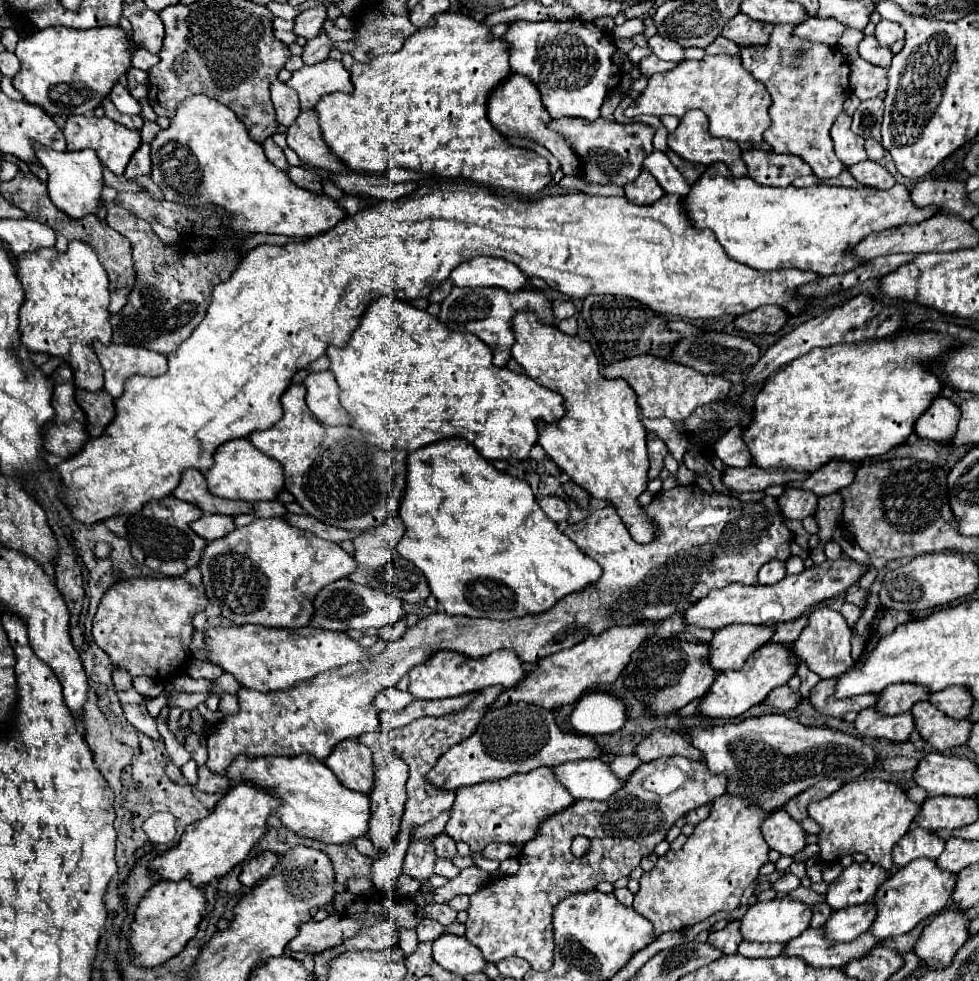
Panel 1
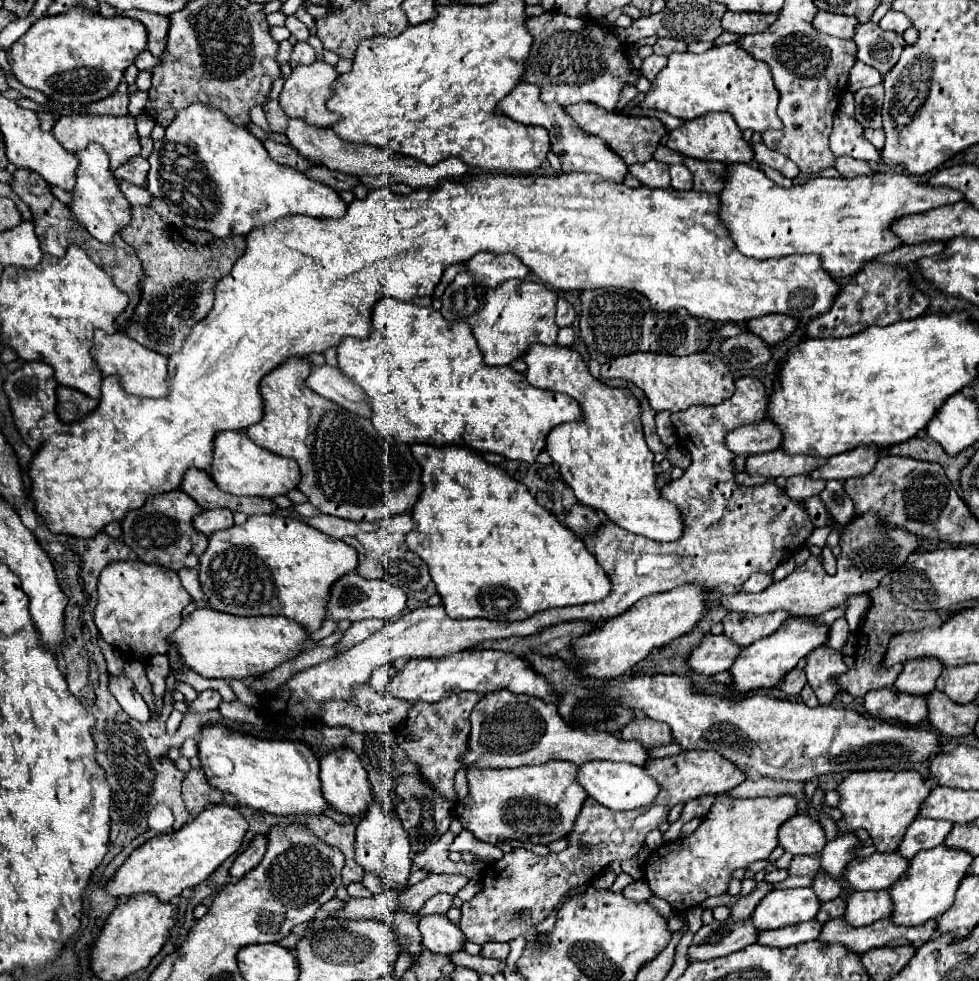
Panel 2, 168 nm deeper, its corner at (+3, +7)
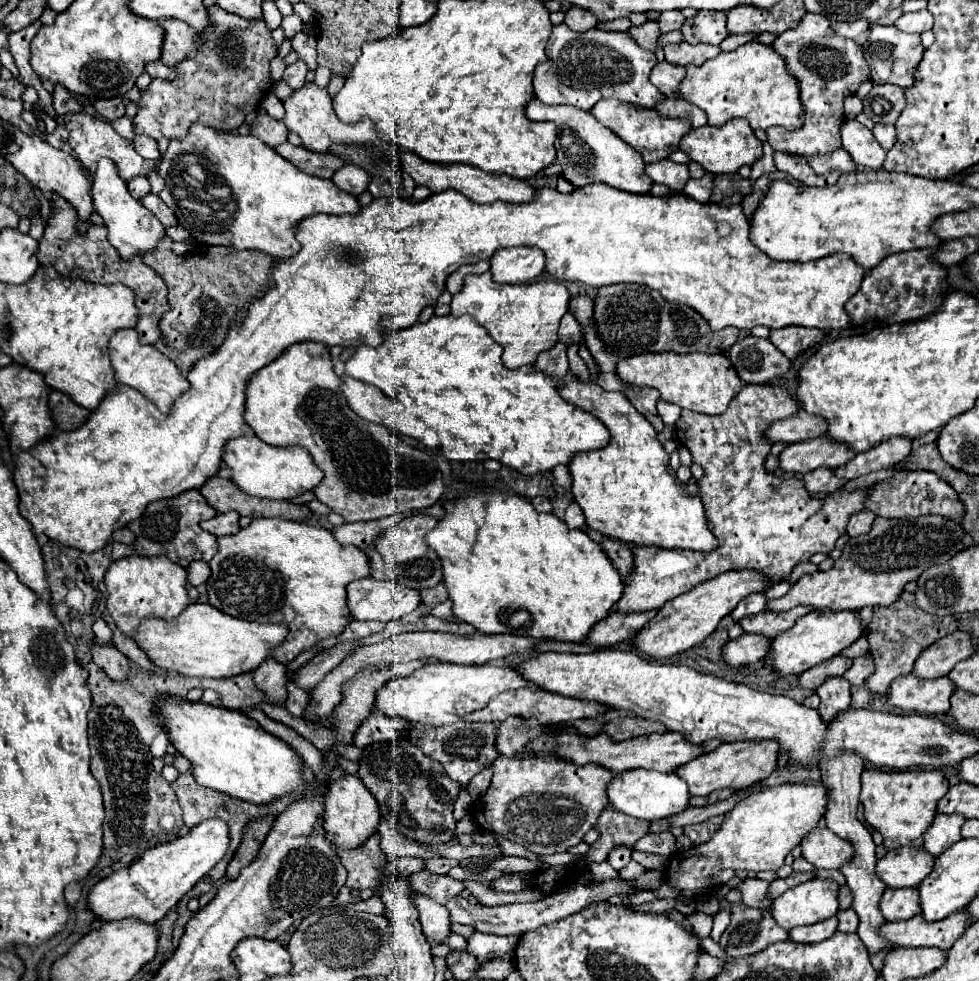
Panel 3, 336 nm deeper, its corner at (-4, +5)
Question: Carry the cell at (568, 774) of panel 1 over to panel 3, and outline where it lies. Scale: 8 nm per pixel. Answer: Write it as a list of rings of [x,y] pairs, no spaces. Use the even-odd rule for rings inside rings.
[[[631,770],[631,772],[617,774],[615,780],[609,784],[609,804],[615,810],[649,822],[681,814],[691,806],[689,800],[691,800],[691,794],[689,794],[687,782],[679,778],[675,772],[663,774],[655,770]]]

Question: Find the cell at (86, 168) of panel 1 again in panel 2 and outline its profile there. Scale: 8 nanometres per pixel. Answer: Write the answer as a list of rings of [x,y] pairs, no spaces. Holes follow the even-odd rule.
[[[90,144],[86,150],[76,152],[76,158],[80,160],[76,168],[76,186],[70,192],[72,200],[68,204],[72,218],[76,224],[84,226],[96,240],[110,244],[112,236],[120,232],[122,226],[126,226],[130,214],[130,202],[122,196],[114,174],[108,168],[108,156],[104,154],[104,148],[100,144]]]

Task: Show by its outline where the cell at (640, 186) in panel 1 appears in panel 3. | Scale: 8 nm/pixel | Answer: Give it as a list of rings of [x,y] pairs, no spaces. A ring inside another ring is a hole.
[[[659,160],[653,164],[645,166],[647,176],[657,182],[657,184],[665,184],[669,186],[671,192],[683,192],[683,186],[689,180],[689,170],[685,164],[675,164],[671,160]]]

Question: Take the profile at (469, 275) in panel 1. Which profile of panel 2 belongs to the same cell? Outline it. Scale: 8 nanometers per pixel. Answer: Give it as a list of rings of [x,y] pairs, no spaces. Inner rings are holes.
[[[476,254],[468,262],[464,262],[464,270],[472,274],[472,278],[480,278],[484,286],[494,288],[506,280],[518,278],[524,280],[530,270],[512,254],[498,256],[498,254]]]

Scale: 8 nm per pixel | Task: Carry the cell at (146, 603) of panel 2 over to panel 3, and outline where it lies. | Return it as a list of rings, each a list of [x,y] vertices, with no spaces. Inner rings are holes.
[[[127,556],[121,560],[115,560],[115,564],[109,566],[105,574],[105,586],[107,586],[107,614],[113,618],[117,628],[133,636],[135,628],[139,626],[139,620],[143,616],[159,616],[159,618],[175,618],[183,612],[183,608],[189,604],[187,590],[187,570],[183,570],[179,564],[167,560],[165,556]]]

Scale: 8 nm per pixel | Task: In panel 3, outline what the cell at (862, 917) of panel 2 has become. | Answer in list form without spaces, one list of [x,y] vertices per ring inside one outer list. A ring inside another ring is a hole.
[[[887,888],[881,900],[883,916],[889,922],[909,920],[921,912],[917,888]]]

